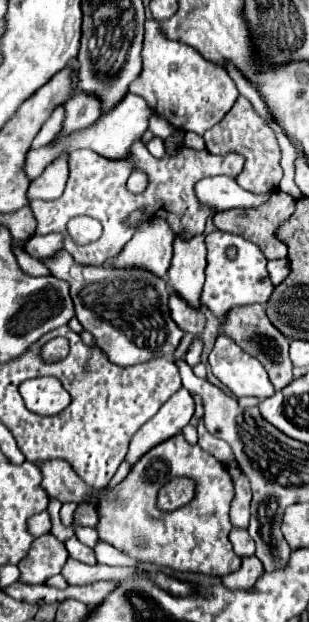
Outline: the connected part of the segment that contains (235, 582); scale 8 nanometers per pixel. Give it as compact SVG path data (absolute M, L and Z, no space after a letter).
M248 556L248 558L242 558L242 564L236 572L230 572L226 576L222 576L222 584L230 590L236 590L236 588L252 588L254 582L258 580L258 576L264 574L264 566L262 562L256 558L256 556Z

